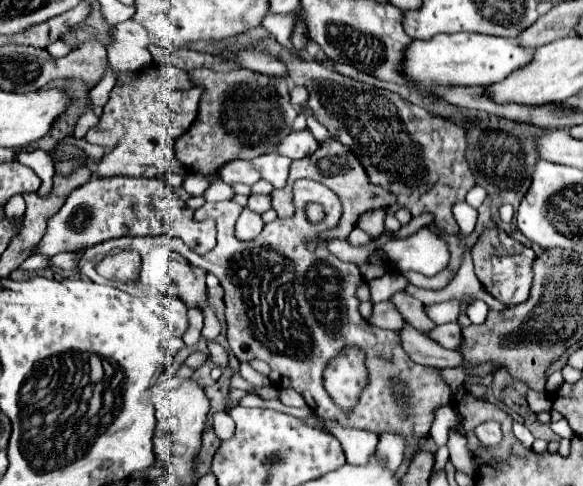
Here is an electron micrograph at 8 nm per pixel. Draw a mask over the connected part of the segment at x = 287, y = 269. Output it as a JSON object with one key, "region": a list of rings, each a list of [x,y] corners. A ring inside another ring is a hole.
{"region":[[[298,179],[292,187],[292,201],[296,207],[294,215],[288,219],[278,217],[264,225],[262,233],[252,241],[240,241],[234,233],[234,223],[242,207],[232,201],[220,201],[204,203],[194,211],[196,221],[208,217],[216,219],[218,245],[212,251],[198,255],[188,249],[184,241],[166,235],[156,237],[156,243],[170,247],[184,255],[192,265],[218,277],[224,287],[228,343],[240,361],[266,361],[272,369],[272,385],[298,391],[308,407],[322,419],[334,421],[342,427],[366,429],[376,435],[398,433],[406,439],[406,451],[412,451],[422,437],[430,435],[436,409],[452,405],[452,389],[440,377],[440,369],[424,367],[408,359],[408,353],[400,347],[400,335],[396,331],[372,327],[360,315],[356,291],[364,279],[356,265],[336,259],[326,247],[328,241],[320,235],[336,227],[340,219],[342,207],[338,197],[322,183]],[[308,201],[320,203],[326,209],[326,219],[322,223],[312,225],[306,221],[304,205]],[[308,243],[324,247],[324,257],[316,251],[308,251]],[[348,345],[356,345],[366,353],[368,387],[364,387],[360,403],[356,403],[352,411],[340,411],[340,407],[332,405],[328,391],[324,391],[324,367],[328,367],[334,355],[340,355]]]}

